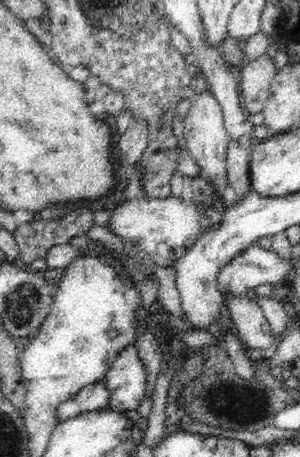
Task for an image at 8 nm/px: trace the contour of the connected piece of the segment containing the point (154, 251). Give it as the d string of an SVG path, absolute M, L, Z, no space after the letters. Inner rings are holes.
M175 196L164 198L137 197L116 205L110 212L107 229L128 245L148 253L160 267L174 265L198 241L200 211L194 201L187 203Z

